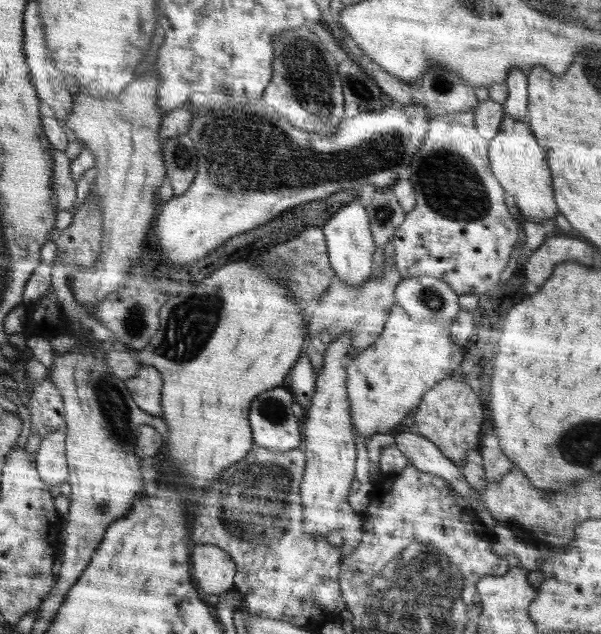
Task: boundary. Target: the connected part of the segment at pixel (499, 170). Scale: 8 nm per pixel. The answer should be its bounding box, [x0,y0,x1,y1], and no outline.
[488,114,559,222]

